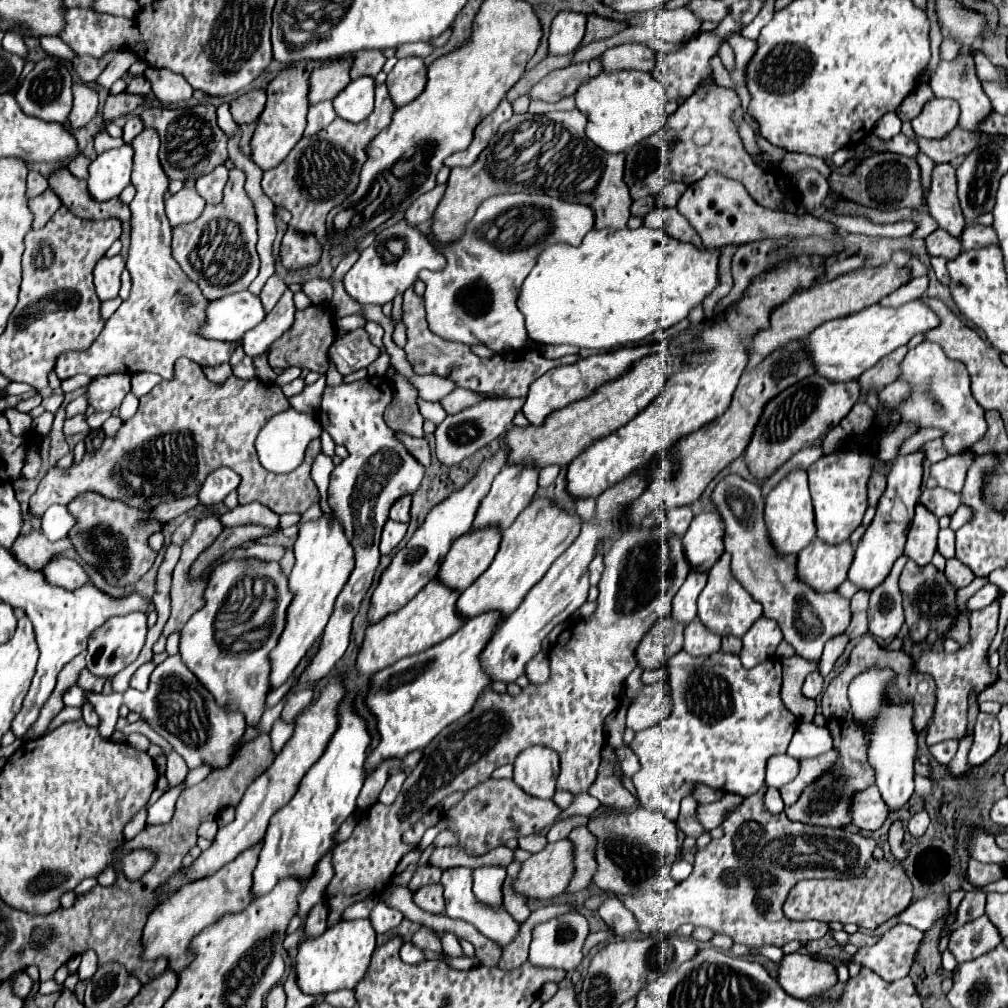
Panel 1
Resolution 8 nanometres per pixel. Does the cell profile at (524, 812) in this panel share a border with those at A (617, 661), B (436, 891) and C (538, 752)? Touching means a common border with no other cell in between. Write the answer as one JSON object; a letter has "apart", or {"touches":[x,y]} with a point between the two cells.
{"A":{"touches":[478,784]},"B":"apart","C":{"touches":[529,793]}}

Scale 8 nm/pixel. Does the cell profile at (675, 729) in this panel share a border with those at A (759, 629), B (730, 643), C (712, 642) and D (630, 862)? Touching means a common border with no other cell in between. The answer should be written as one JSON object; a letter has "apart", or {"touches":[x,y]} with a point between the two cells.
{"A":{"touches":[754,665]},"B":{"touches":[729,652]},"C":{"touches":[699,657]},"D":{"touches":[657,811]}}

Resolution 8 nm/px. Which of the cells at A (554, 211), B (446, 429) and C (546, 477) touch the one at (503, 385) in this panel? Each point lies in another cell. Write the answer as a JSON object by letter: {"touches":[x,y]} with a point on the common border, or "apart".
{"A":{"touches":[436,333]},"B":{"touches":[498,396]},"C":"apart"}

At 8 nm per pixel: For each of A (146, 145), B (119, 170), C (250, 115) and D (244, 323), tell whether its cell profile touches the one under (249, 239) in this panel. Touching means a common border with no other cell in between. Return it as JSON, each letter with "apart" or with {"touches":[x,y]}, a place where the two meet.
{"A":{"touches":[183,269]},"B":"apart","C":"apart","D":{"touches":[229,293]}}

